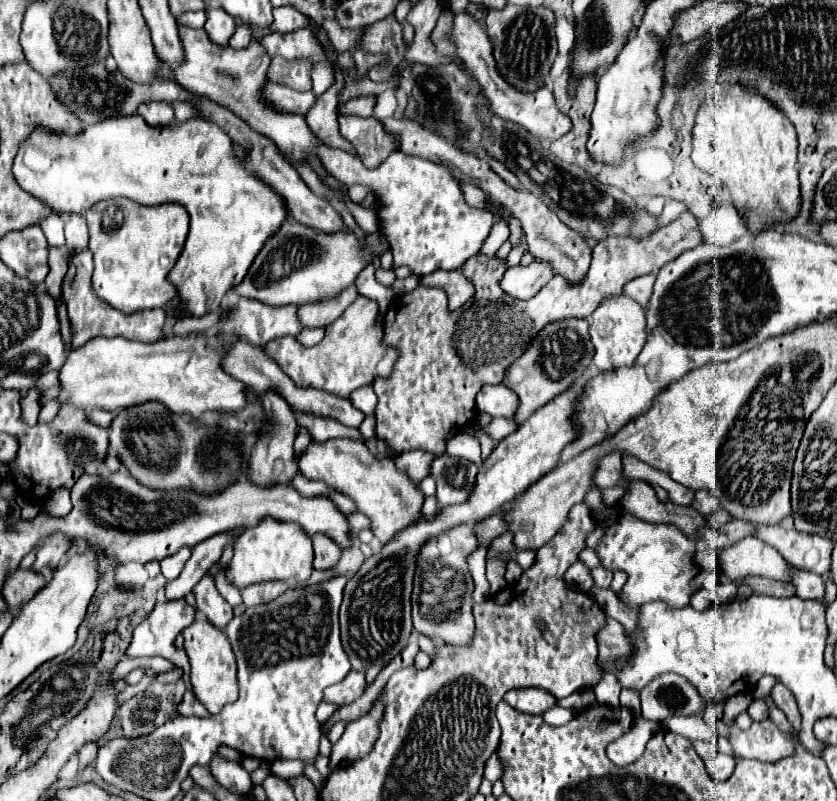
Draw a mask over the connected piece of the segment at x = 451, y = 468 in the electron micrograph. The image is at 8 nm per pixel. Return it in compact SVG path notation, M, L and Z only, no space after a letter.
M443 454L433 460L431 474L437 478L437 500L445 508L467 502L475 486L477 466L469 460L459 460L449 454Z

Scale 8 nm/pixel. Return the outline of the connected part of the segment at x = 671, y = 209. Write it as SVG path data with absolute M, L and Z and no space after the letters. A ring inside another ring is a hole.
M667 200L667 202L665 202L665 208L663 208L661 216L659 216L657 228L667 226L669 222L673 222L673 220L675 220L679 214L683 214L683 212L685 212L685 204L683 204L683 202L677 202L677 200Z

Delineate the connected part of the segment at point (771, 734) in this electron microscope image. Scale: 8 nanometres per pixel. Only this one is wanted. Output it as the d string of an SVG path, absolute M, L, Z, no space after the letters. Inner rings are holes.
M771 720L753 722L749 730L729 726L729 742L737 756L753 758L759 762L779 762L795 754L795 740L781 732Z

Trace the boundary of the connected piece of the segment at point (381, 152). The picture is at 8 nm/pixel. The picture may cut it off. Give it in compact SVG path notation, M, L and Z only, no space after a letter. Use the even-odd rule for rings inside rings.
M337 116L343 136L359 148L367 168L377 168L389 154L399 150L399 136L389 134L377 118Z

